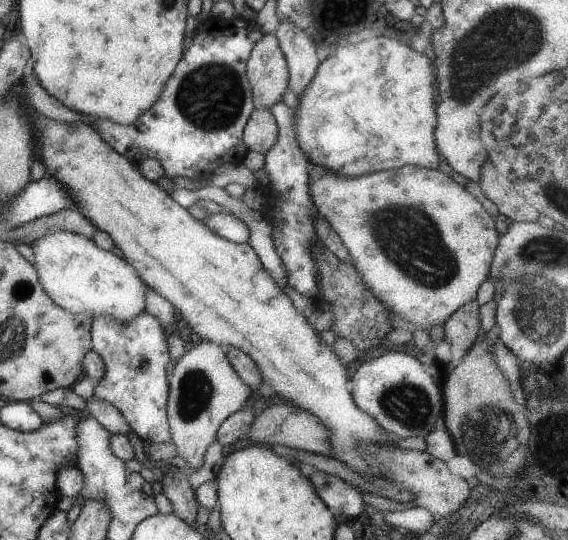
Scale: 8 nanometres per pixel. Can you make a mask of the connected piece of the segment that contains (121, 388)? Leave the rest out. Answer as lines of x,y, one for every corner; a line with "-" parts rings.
148,311
140,312
126,324
110,316
96,316
92,319
91,338
93,350
102,356
106,367
104,378
94,384
94,396
122,412
132,431
147,444
170,442
172,436
167,418
170,386
166,366
171,359
160,320

